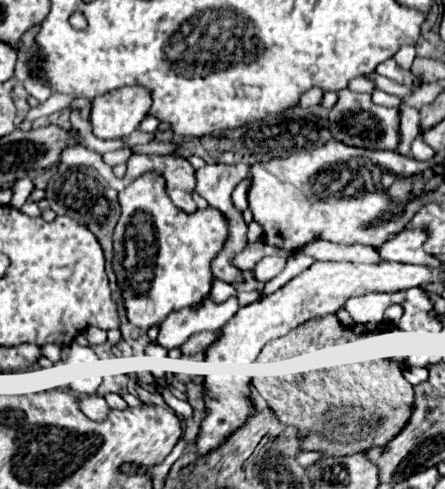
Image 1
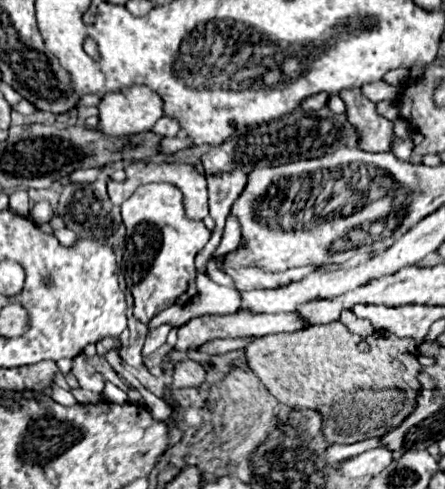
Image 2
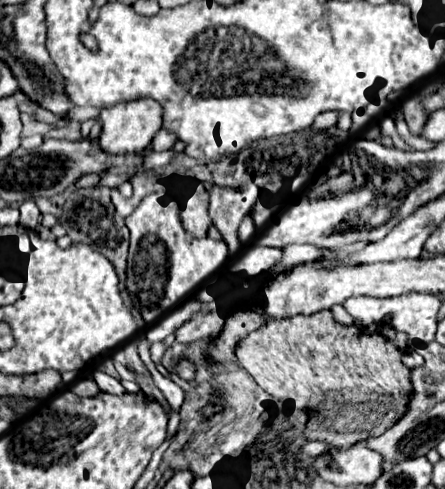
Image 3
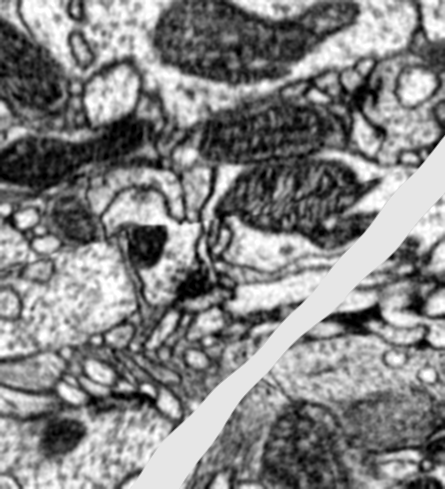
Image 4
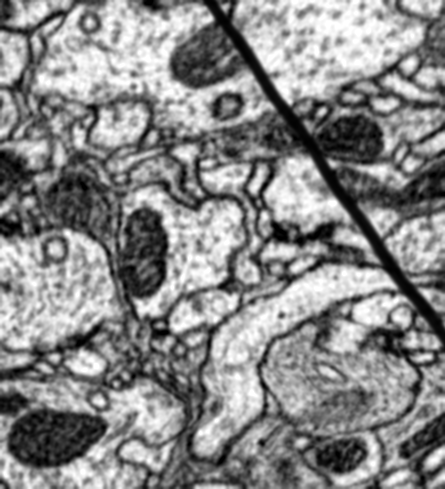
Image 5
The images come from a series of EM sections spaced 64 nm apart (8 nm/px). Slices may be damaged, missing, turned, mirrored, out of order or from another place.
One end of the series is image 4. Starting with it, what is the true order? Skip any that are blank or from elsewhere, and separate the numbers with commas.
4, 2, 3, 1, 5

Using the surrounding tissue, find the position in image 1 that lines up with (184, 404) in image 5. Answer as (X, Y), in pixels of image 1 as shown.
(179, 421)

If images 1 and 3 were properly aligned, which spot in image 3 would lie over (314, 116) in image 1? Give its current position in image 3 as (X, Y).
(327, 138)

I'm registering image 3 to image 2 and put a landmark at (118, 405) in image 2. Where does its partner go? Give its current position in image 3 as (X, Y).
(117, 398)

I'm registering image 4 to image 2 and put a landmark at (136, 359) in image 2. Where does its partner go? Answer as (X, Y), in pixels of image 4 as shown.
(145, 347)

